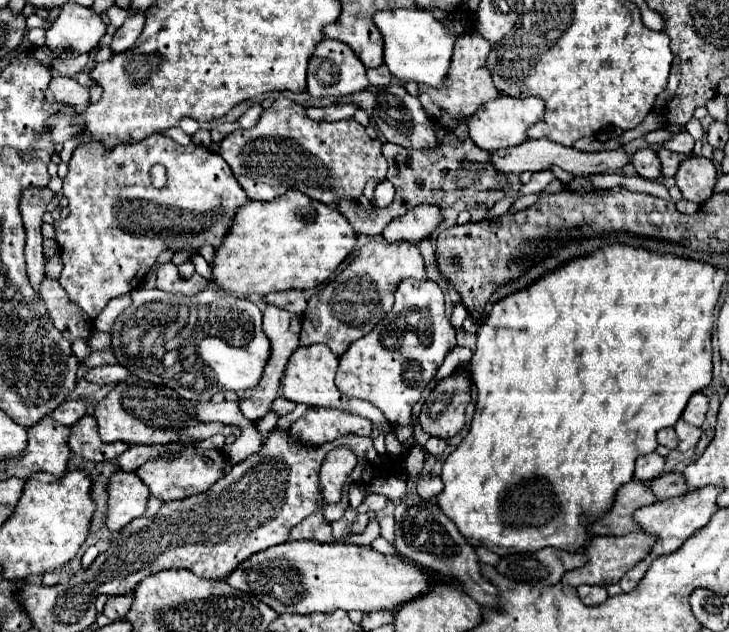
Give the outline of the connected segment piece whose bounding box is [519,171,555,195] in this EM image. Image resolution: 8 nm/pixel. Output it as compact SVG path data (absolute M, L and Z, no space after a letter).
M539 171L533 175L533 179L527 185L521 185L519 195L529 195L529 193L539 193L543 191L551 181L555 179L555 175L551 171Z

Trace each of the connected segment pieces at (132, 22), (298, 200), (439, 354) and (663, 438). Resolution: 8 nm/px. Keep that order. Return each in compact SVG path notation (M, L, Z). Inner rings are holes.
M145 13L129 15L127 21L113 35L113 41L111 41L113 53L123 53L123 51L131 49L131 45L137 41L139 33L143 31L143 25L145 25Z
M287 191L275 201L249 201L247 205L243 205L243 209L239 209L235 225L231 225L231 233L227 235L223 249L215 249L213 281L225 291L241 295L267 295L271 291L319 287L347 259L355 245L357 233L351 231L351 225L347 223L343 213L325 203L311 201L299 191Z
M431 279L401 281L395 291L395 305L387 313L387 317L383 317L365 337L351 343L347 353L339 357L339 369L337 369L335 383L345 397L369 401L371 405L381 409L391 425L395 427L411 425L413 423L413 405L419 401L425 387L437 375L437 369L441 367L445 355L457 345L455 335L457 331L445 317L445 299L443 299L443 291L439 289L439 285Z
M665 427L657 433L657 439L659 439L659 445L665 445L667 449L675 449L677 447L677 433L673 427Z

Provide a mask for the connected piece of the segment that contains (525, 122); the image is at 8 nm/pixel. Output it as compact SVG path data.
M503 95L491 101L489 105L483 105L483 109L479 109L479 113L475 113L469 119L469 137L475 141L475 145L489 151L521 145L523 141L527 141L527 129L543 117L543 111L545 111L545 101L541 101L539 97L519 99L519 97Z

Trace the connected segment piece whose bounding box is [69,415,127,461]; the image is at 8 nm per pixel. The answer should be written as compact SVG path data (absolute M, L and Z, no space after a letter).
M91 415L81 417L69 429L71 429L69 447L75 457L87 459L87 461L111 461L127 449L127 445L119 445L119 441L115 445L103 443L97 433L95 417L91 417Z

